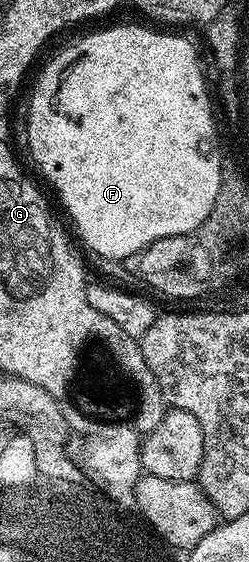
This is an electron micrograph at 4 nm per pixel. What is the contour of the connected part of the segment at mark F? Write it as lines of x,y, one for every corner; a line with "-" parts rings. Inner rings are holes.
103,27
100,31
91,31
88,35
73,40
68,47
61,48
44,65
43,72
31,91
31,104
27,107
27,147
31,150
40,173
55,186
55,191
59,194
68,217
75,222
84,245
103,259
124,261
131,254
146,250
153,242
195,231
209,217
218,189
221,188
220,147
211,108
211,95
203,80
203,71
199,68
199,55
189,40
182,39
179,35
154,31
151,27

